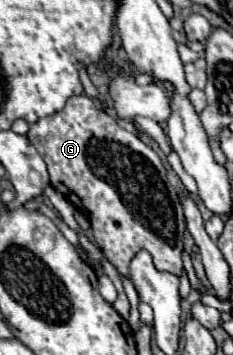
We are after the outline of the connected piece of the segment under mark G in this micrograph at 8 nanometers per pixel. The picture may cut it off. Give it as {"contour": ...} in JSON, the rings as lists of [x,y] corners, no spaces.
{"contour":[[[87,95],[69,97],[59,113],[43,117],[37,123],[33,123],[29,127],[27,137],[37,147],[39,155],[45,159],[51,185],[57,191],[61,191],[75,205],[75,209],[87,215],[89,223],[93,221],[91,229],[97,247],[123,277],[131,279],[129,263],[139,249],[151,253],[157,271],[169,271],[173,275],[181,275],[185,215],[177,187],[171,183],[161,157],[149,145],[145,145],[139,137],[119,127],[117,119],[99,109]]]}

